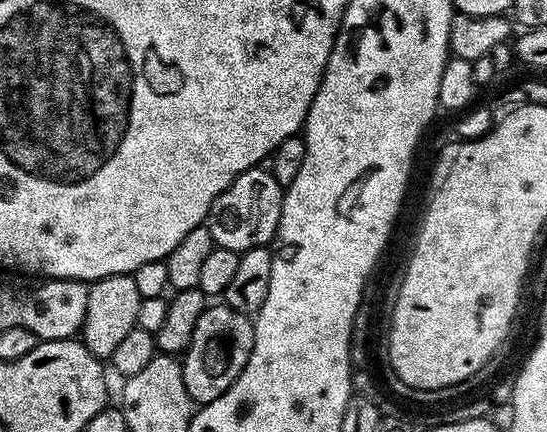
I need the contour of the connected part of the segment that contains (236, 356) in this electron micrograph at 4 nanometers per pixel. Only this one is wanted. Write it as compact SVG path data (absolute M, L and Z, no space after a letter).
M224 301L206 306L203 317L195 325L195 333L191 333L189 348L181 359L183 385L187 385L187 393L194 404L204 405L215 401L243 373L253 348L253 324L250 316L231 309Z

